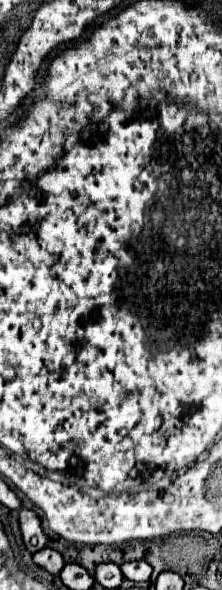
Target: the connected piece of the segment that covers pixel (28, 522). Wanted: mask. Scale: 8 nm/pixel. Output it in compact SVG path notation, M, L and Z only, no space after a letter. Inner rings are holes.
M21 509L19 511L19 523L21 523L21 535L25 547L35 553L47 545L47 535L41 527L41 519L37 517L35 511L31 509Z

